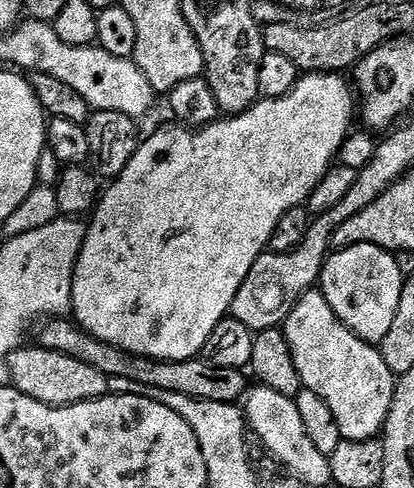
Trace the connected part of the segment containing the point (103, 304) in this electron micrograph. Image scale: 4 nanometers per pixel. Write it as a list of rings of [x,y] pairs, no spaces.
[[[308,73],[299,76],[296,87],[292,91],[288,91],[288,95],[283,97],[267,97],[254,102],[250,109],[246,109],[242,113],[223,116],[221,119],[214,121],[211,125],[205,125],[204,128],[197,131],[189,127],[173,127],[174,129],[158,129],[150,138],[143,140],[139,144],[138,150],[132,155],[127,166],[124,167],[123,173],[116,179],[109,182],[110,190],[101,194],[100,200],[88,221],[86,230],[86,238],[84,239],[84,247],[78,256],[76,263],[76,271],[74,272],[73,283],[73,299],[74,308],[72,317],[77,324],[81,325],[84,331],[88,331],[96,339],[100,339],[104,343],[112,343],[116,347],[120,347],[125,353],[135,353],[137,357],[151,357],[153,361],[192,361],[201,354],[204,343],[208,343],[208,335],[212,335],[212,330],[215,329],[216,323],[220,323],[229,314],[232,307],[232,299],[236,299],[236,291],[240,291],[240,283],[244,283],[244,279],[248,279],[248,271],[252,271],[252,263],[256,263],[258,256],[267,252],[270,240],[274,238],[276,227],[280,223],[280,219],[284,215],[288,215],[288,211],[305,206],[310,199],[310,193],[320,183],[320,179],[324,179],[324,175],[335,164],[338,153],[342,150],[342,144],[352,132],[350,124],[356,121],[356,93],[352,88],[349,80],[345,81],[345,76],[337,73]]]

